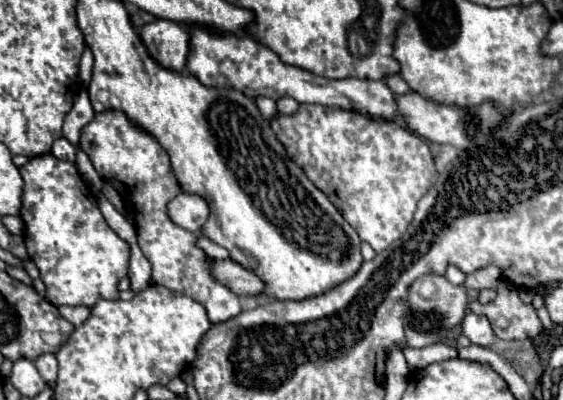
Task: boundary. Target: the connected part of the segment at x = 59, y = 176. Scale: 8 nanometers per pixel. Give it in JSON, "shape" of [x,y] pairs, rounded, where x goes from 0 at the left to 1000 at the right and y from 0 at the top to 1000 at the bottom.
{"shape":[[[96,388],[57,393],[36,418],[43,448],[39,528],[43,553],[43,608],[53,648],[71,673],[71,693],[82,713],[82,748],[96,763],[153,763],[163,768],[174,748],[210,748],[210,698],[227,683],[231,613],[213,598],[181,543],[171,498],[153,473],[135,408],[107,403]]]}

